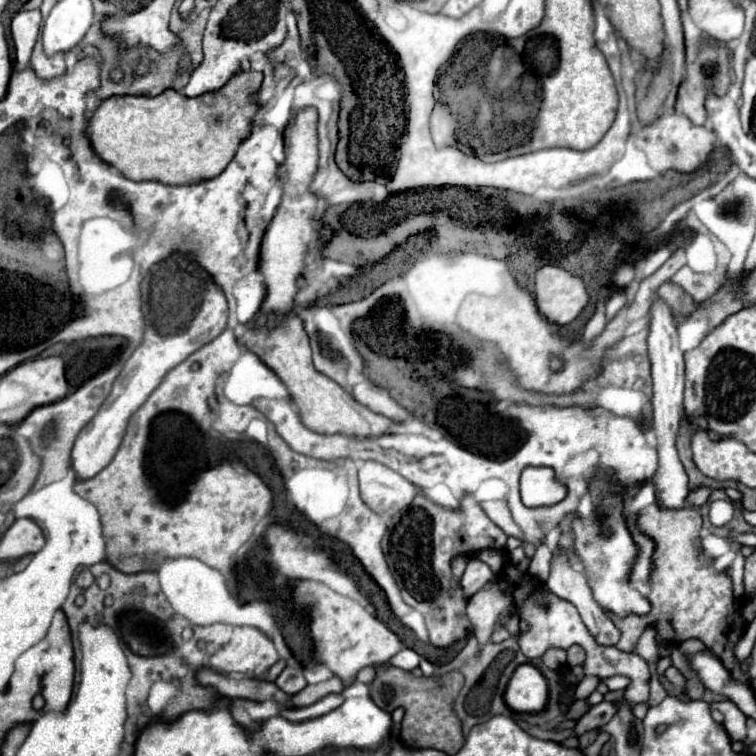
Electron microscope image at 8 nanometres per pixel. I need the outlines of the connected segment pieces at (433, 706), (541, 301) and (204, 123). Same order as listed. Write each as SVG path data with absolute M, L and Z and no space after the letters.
M380 664L376 668L376 678L370 682L370 696L384 712L392 714L396 708L404 708L404 720L402 720L402 740L410 748L436 748L444 750L448 754L456 754L464 746L464 734L460 718L456 718L456 712L452 710L452 702L456 700L456 694L464 686L464 676L454 670L440 678L426 678L426 676L414 676L412 672L404 672L396 666Z
M542 266L534 280L538 310L556 324L570 324L588 304L586 284L560 266Z
M240 72L222 90L208 92L198 98L180 96L166 90L160 96L110 96L102 100L88 116L86 134L98 156L120 170L130 180L158 180L164 184L188 184L218 176L232 160L240 140L250 132L250 120L256 112L252 94L260 88L262 72Z

